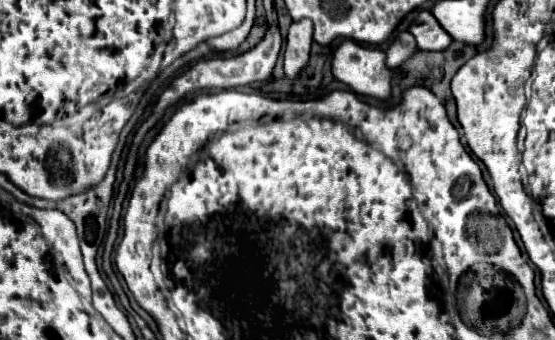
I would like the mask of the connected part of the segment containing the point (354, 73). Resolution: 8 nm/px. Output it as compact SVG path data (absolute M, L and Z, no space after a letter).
M345 39L334 52L332 74L356 94L376 100L392 98L392 70L386 68L384 52Z

